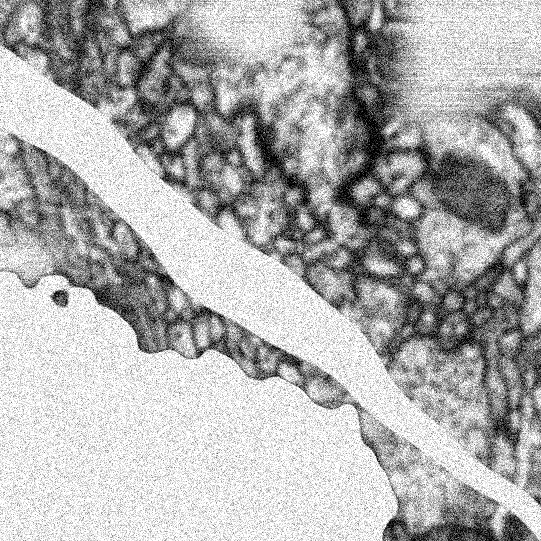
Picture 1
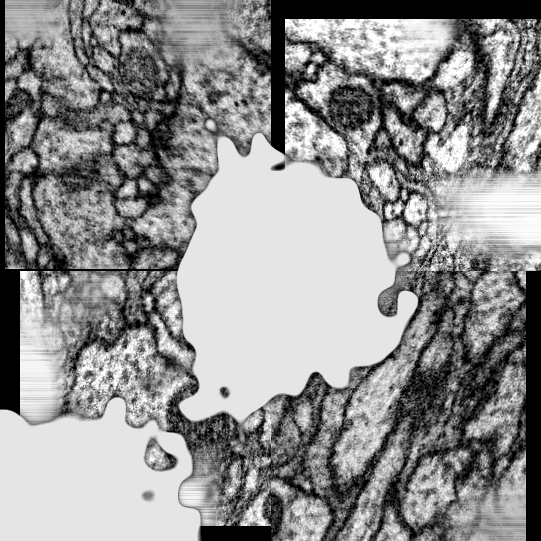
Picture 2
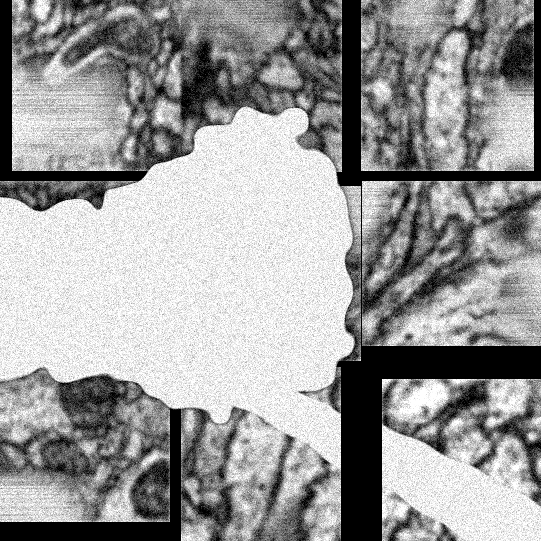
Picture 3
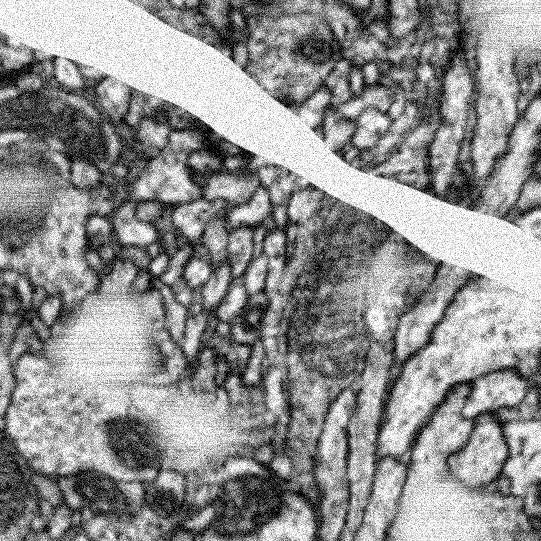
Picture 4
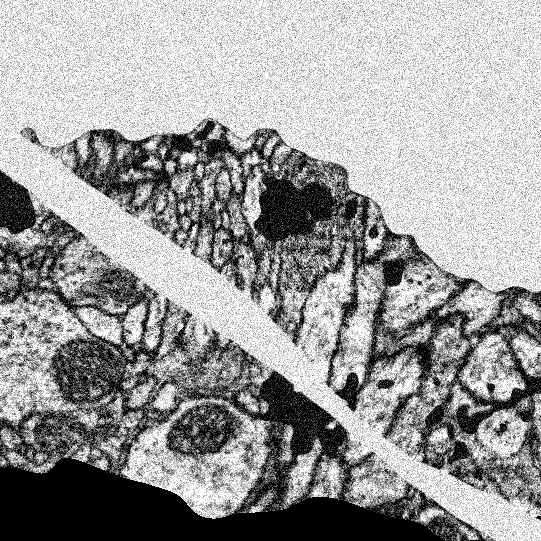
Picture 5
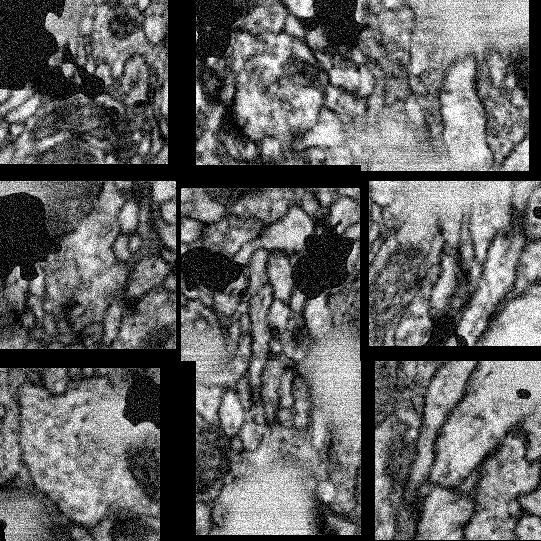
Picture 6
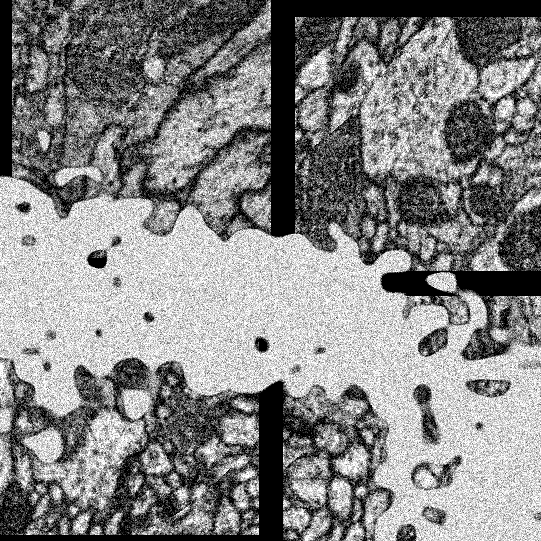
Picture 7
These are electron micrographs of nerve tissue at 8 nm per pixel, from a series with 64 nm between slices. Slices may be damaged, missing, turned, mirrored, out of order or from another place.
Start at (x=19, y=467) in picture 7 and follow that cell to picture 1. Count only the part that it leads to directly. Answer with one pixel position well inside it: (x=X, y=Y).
(x=503, y=287)

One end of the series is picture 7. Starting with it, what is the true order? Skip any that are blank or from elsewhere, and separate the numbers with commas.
7, 4, 6, 3, 5, 1, 2

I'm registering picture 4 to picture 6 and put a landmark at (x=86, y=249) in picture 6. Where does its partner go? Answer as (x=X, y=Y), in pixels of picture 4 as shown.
(x=56, y=257)

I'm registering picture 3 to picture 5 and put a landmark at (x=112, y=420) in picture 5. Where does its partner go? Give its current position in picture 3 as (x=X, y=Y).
(x=88, y=467)

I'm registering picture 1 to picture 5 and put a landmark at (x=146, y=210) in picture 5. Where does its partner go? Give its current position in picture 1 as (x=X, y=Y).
(x=330, y=273)

